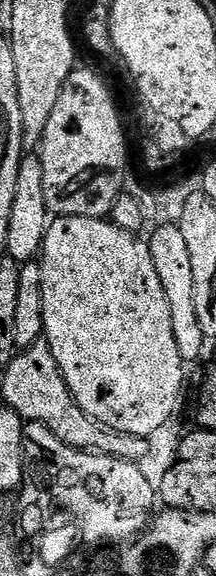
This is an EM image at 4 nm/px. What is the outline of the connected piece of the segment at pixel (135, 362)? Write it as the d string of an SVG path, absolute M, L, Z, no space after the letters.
M56 218L43 238L43 335L77 405L90 419L122 435L152 437L175 415L183 395L185 358L174 333L169 297L147 241L106 218Z

